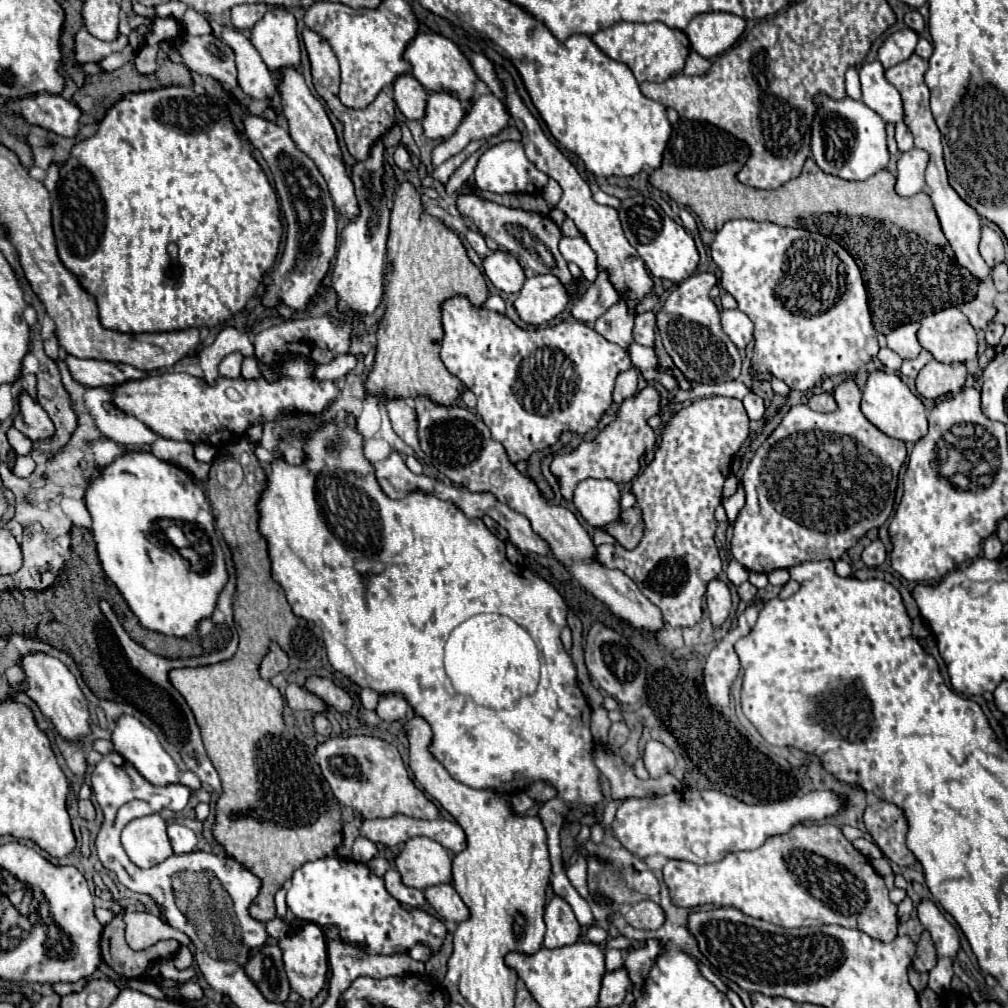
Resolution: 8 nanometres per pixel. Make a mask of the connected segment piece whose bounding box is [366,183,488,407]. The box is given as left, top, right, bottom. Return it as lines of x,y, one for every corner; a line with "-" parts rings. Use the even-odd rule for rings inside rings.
404,183
394,197
390,235
388,235
388,259
386,259
386,313
378,325
376,359
366,379
370,395
384,395
386,399
406,397
428,397
438,405
454,405
464,391
464,383
452,375
440,359
440,343
444,337
442,329
442,303
450,297
466,297
472,305
480,307
488,299
488,289
480,269
468,259
466,249
456,233
452,233
440,219
424,213
418,189
412,183

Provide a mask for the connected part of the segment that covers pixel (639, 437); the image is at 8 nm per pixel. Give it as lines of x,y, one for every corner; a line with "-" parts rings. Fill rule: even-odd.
646,385
640,393
626,399
620,405
618,417
612,425
608,425
602,433
596,435
594,441
582,443
576,451
566,455
556,455
550,469
560,479
560,489
566,499
572,499
574,485
586,477
596,479
612,479
614,483
630,483
640,471
640,457
656,445
656,435
648,427
648,419
652,415
660,415
660,395
652,385

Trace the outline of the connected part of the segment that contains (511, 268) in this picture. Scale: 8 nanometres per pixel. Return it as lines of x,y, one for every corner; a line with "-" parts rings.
492,251
482,259
482,271
498,291
518,293
524,285
524,273
518,261
504,251

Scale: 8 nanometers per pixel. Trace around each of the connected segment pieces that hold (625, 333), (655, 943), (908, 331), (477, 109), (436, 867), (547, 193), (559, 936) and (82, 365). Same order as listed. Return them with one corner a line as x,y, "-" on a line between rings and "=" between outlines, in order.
624,297
614,303
610,309
606,309
594,323
594,329
606,337
612,343
618,343
620,347
626,347
632,343
632,329
634,329
634,317
624,301
=
648,939
644,949
634,949
630,951
628,959
626,959
626,967
630,973
630,979
634,985
644,983
654,959
666,951
666,945
660,939
=
918,323
902,325
902,327
894,329
894,333
890,333
886,337
888,347
894,353
898,353
902,359
914,359
922,351
922,347
920,347
920,343
916,339
916,331
918,331
=
482,95
472,105
466,119
460,123
454,135
444,139
432,151
432,167
438,167
448,157
460,153
470,139
488,139
498,135
508,125
508,113
504,103
494,95
=
428,837
408,839
396,857
396,869
402,875
402,883
408,887
426,889
452,883
450,853
=
550,179
548,185
546,185
546,189
542,191
542,197
544,197
544,201
546,201
550,207
554,207
554,203
558,203
560,197
562,197
562,187
558,185
558,181
=
554,897
546,905
544,923
546,923
544,947
548,949
574,945
580,937
580,923
576,921
572,907
562,897
=
66,359
72,379
84,387
116,387
126,381
136,381
146,377
144,371
134,369
132,365
124,363
110,363
110,361
96,361
96,359

